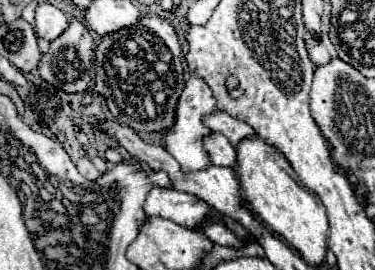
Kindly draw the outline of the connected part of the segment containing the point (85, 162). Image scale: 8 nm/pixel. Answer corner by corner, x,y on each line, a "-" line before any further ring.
81,156
81,158
77,160
77,168
79,168
79,172
81,172
87,180
97,180
97,176
101,176
101,174
97,172
97,168
93,166
93,162
91,162
87,156

